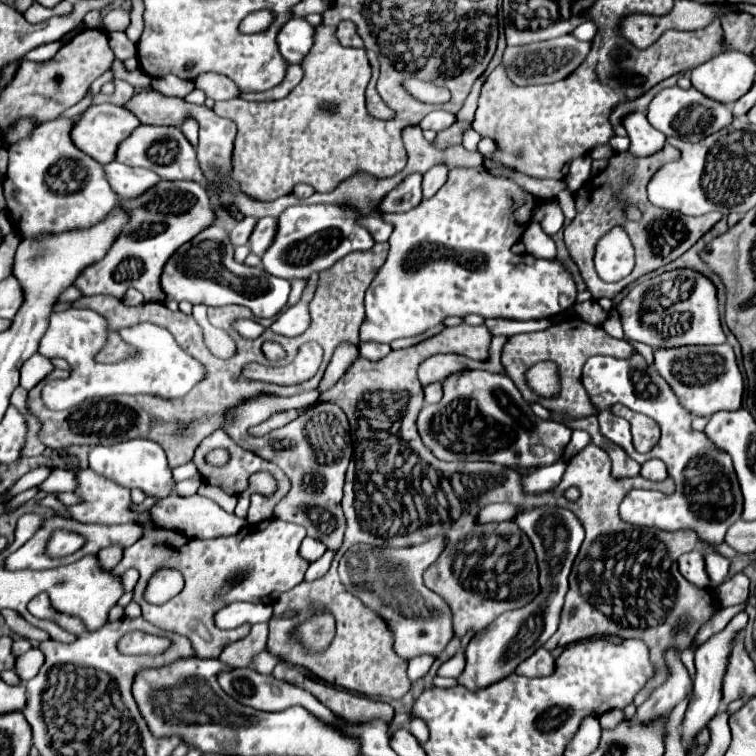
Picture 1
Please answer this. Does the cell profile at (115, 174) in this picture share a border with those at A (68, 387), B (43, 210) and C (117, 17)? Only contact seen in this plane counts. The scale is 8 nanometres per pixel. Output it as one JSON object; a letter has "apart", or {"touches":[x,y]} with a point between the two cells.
{"A":"apart","B":{"touches":[110,183]},"C":"apart"}

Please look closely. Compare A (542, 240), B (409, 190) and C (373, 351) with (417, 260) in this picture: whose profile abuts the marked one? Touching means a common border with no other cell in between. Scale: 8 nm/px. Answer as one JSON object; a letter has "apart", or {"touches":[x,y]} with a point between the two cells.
{"A":{"touches":[540,258]},"B":{"touches":[403,212]},"C":{"touches":[375,341]}}

